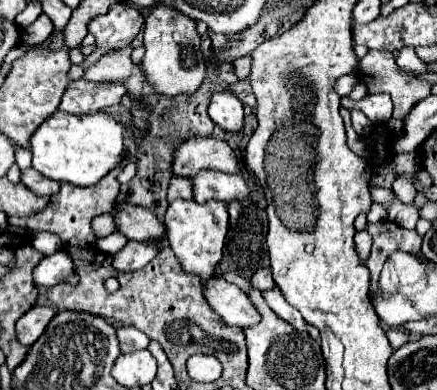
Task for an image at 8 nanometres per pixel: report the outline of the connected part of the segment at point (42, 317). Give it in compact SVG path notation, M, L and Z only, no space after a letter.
M33 306L31 310L27 310L19 320L17 320L17 340L23 346L33 344L41 332L45 330L45 324L49 324L49 320L57 314L57 310L53 310L51 306Z

